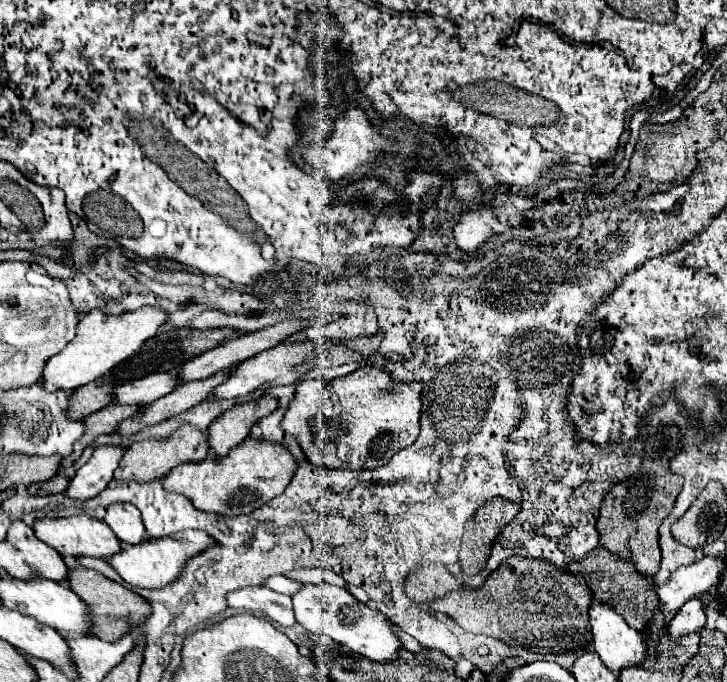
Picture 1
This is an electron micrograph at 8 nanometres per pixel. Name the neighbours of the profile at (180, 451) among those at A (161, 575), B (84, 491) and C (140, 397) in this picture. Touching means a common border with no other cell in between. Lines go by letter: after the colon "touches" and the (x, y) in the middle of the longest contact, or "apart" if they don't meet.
A: apart
B: touches (118, 464)
C: apart

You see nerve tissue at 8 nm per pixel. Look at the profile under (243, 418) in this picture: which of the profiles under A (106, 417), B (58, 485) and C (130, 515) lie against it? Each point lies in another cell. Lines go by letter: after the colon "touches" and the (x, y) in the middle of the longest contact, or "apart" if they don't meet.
A: apart
B: apart
C: apart

